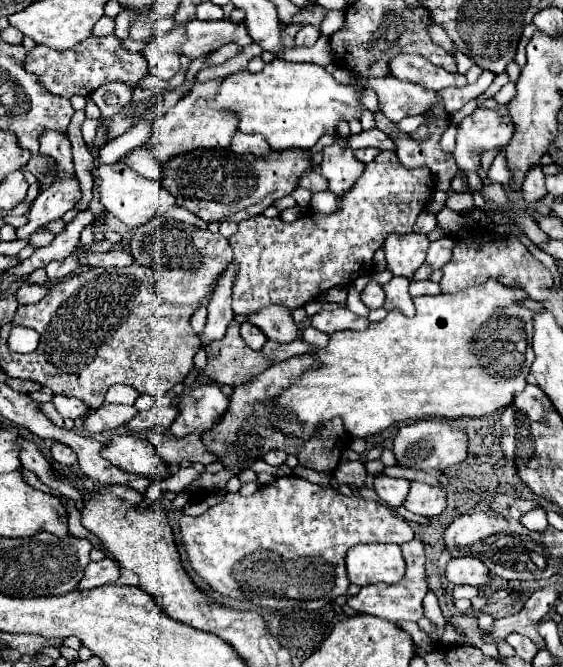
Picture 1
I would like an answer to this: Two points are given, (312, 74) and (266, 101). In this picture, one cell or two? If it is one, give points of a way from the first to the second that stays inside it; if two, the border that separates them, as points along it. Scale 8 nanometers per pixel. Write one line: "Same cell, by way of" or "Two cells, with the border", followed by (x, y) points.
Same cell, by way of (290, 95)

